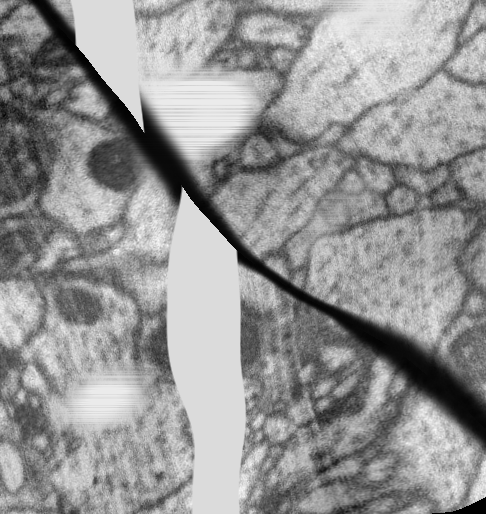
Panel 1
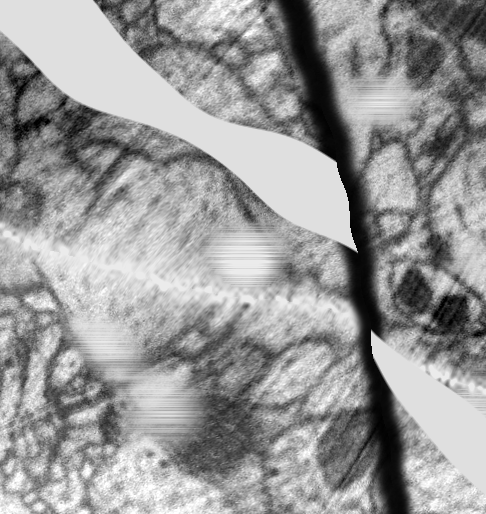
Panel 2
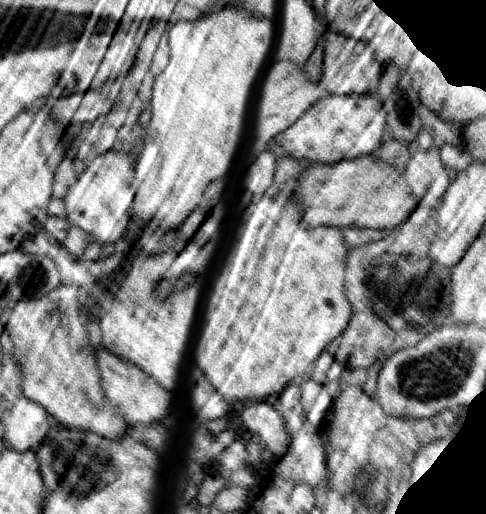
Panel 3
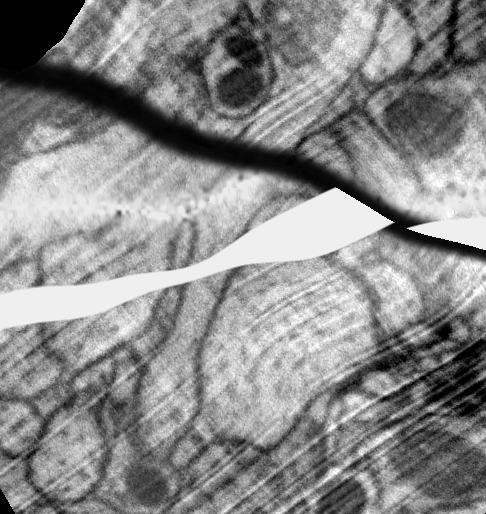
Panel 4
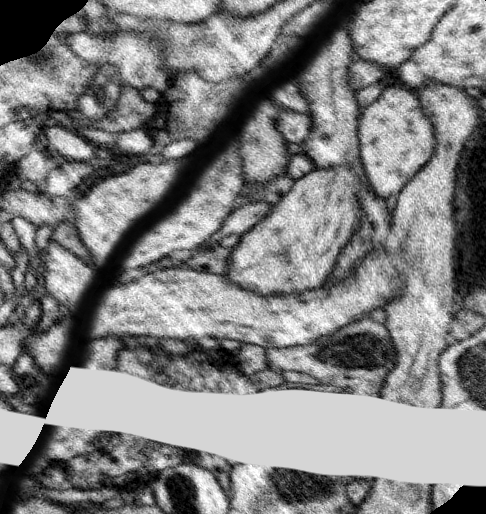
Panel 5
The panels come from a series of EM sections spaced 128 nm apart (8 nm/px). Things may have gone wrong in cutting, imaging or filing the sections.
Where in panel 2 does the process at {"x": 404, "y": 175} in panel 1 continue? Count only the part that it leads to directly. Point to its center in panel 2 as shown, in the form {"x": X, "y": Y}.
{"x": 263, "y": 71}

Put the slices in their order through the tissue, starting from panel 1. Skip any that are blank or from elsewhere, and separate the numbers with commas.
1, 3, 2, 4, 5

